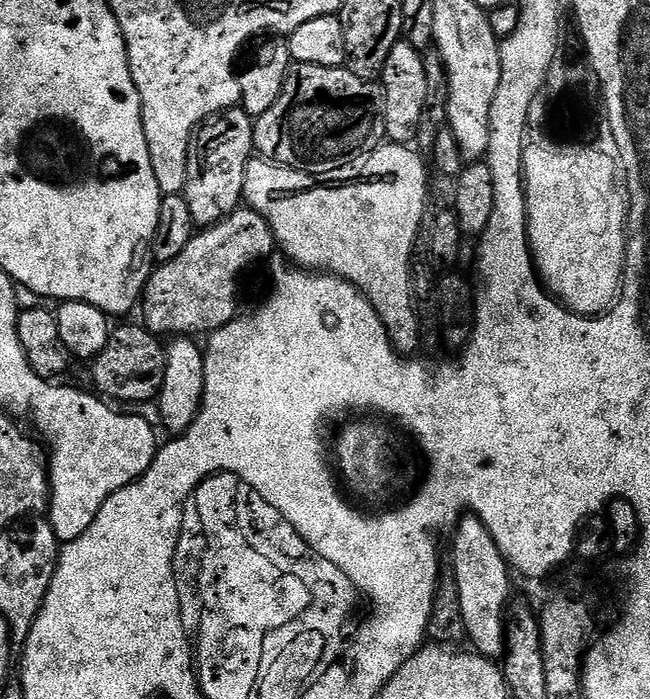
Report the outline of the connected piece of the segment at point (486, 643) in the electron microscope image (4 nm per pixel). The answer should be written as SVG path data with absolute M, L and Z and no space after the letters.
M465 514L451 533L452 539L452 576L454 587L459 591L462 608L462 621L465 622L467 639L471 647L481 656L500 658L504 654L504 621L508 605L513 599L513 573L504 559L498 542L486 530L477 516Z

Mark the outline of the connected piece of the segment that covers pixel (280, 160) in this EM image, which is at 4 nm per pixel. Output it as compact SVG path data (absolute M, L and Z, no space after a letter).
M293 63L278 102L266 114L255 117L254 148L263 159L281 168L293 168L313 176L342 170L342 166L366 158L385 143L385 130L384 93L379 83L358 78L346 66L331 68Z

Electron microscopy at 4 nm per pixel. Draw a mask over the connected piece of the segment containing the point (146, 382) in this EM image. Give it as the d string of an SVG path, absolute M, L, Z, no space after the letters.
M128 322L117 323L120 325L117 328L115 325L109 331L106 346L96 356L96 359L91 361L93 384L91 387L97 393L107 397L109 401L121 400L124 404L139 406L148 401L155 401L159 397L162 382L166 378L168 353L161 337L155 332L148 331L143 323L124 323Z

